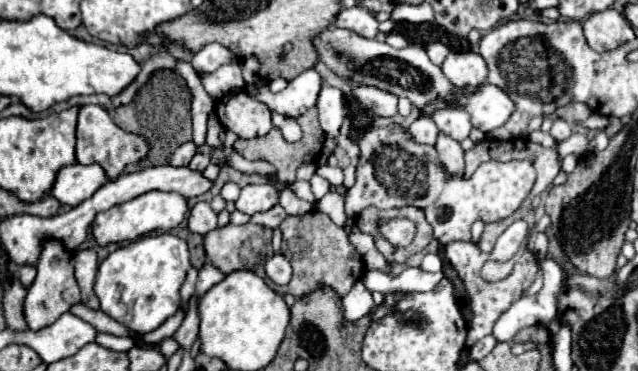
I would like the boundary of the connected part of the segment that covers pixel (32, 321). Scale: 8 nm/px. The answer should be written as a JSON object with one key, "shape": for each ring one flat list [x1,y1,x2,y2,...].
{"shape":[[46,242,36,270,38,276,28,288,24,302,24,316,30,330,42,330,42,326,50,326,50,322,56,322,72,304,80,302,80,286,74,278,74,258,62,248,60,242]]}

